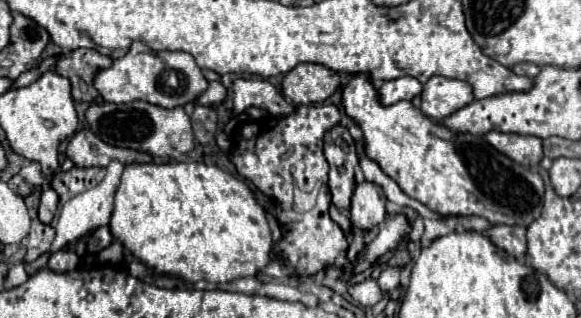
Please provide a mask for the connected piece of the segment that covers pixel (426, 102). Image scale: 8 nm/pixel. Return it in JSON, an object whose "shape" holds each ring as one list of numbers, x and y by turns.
{"shape":[[433,76,421,92,421,112,433,120,441,120,469,102,473,102,473,92,463,80]]}

